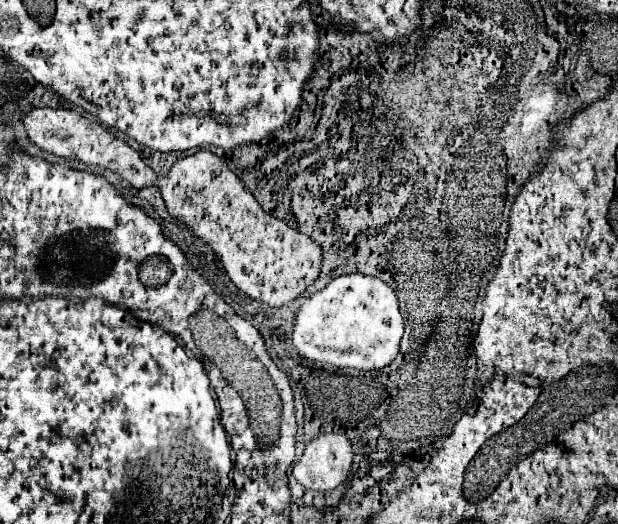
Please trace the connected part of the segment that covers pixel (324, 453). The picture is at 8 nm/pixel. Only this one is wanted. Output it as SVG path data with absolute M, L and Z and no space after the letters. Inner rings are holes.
M330 433L322 435L314 441L310 441L300 457L300 461L294 465L294 477L298 483L302 483L306 489L314 491L329 491L345 483L350 475L354 461L354 447L352 441L342 433Z

